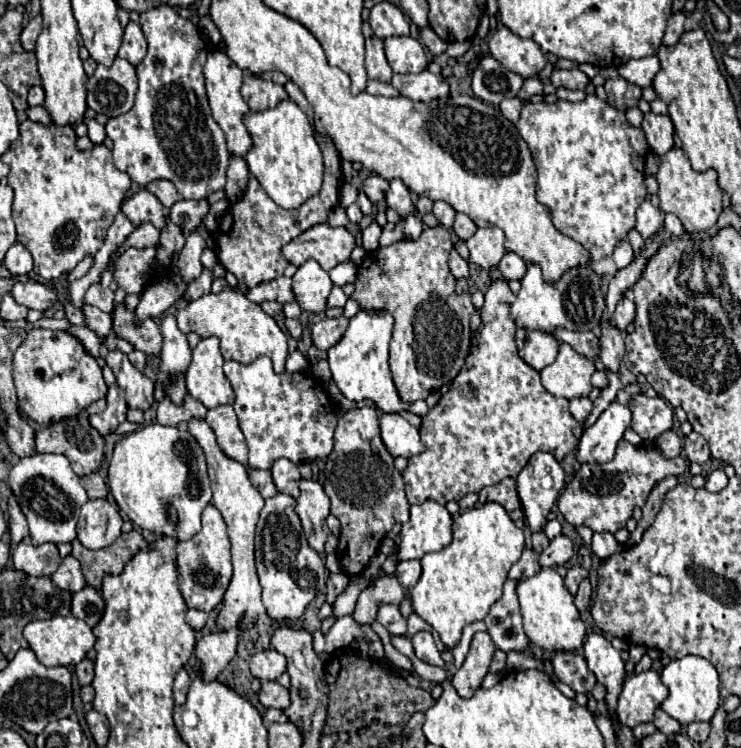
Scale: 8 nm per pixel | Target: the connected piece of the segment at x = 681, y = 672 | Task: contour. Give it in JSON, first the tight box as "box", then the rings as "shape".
{"box":[661,654,721,726],"shape":[[[689,654],[685,658],[671,660],[663,668],[661,680],[669,688],[669,696],[661,704],[661,708],[671,718],[675,718],[681,726],[687,726],[691,722],[709,722],[711,716],[715,714],[715,710],[721,704],[721,698],[719,698],[719,674],[717,674],[715,666],[709,660],[701,658],[701,656]]]}

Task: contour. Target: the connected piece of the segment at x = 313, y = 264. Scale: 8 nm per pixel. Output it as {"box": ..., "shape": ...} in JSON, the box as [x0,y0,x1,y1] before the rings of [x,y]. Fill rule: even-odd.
{"box":[293,260,333,312],"shape":[[[307,260],[293,276],[293,292],[299,306],[307,312],[325,312],[331,288],[333,282],[317,260]]]}

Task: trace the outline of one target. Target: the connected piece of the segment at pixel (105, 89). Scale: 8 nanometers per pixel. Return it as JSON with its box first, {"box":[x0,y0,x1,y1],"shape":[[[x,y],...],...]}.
{"box":[87,58,135,118],"shape":[[[115,58],[109,68],[97,66],[95,74],[87,80],[87,106],[97,114],[115,118],[131,110],[135,92],[135,66],[123,58]]]}

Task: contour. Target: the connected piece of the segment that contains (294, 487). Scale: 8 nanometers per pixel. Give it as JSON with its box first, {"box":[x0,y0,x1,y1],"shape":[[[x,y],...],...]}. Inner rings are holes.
{"box":[271,458,301,498],"shape":[[[279,458],[273,464],[271,474],[273,474],[273,482],[275,482],[279,492],[289,494],[293,498],[299,498],[299,480],[301,480],[301,474],[299,474],[299,468],[291,460]]]}

